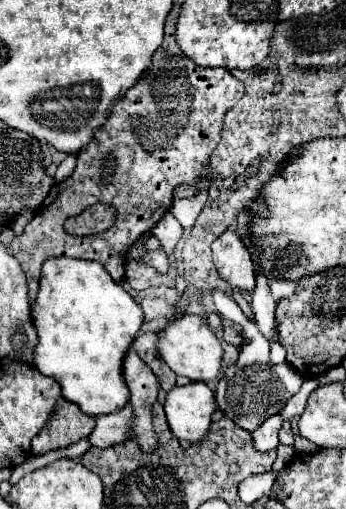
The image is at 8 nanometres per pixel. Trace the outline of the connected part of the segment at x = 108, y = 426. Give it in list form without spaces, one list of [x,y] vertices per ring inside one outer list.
[[[127,404],[121,412],[105,414],[97,418],[95,430],[89,436],[89,442],[97,448],[107,448],[113,444],[121,444],[131,436],[133,430],[133,408]]]

